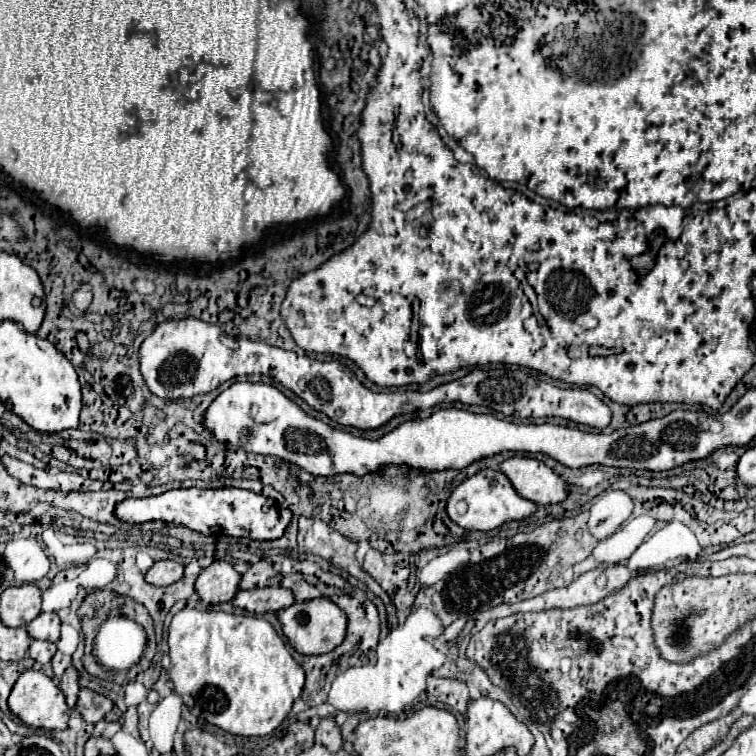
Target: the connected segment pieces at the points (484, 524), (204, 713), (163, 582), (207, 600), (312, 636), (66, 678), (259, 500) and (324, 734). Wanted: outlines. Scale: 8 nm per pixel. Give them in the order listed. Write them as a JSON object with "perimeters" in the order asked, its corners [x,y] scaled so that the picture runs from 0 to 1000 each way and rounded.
{"perimeters":[[[[652,620],[634,623],[631,628],[612,636],[612,642],[607,642],[591,663],[594,684],[607,697],[620,700],[620,702],[628,702],[628,700],[652,702],[671,689],[692,689],[692,687],[702,684],[708,679],[708,673],[710,673],[710,668],[705,663],[697,663],[694,657],[689,657],[681,649],[681,644],[676,642],[676,636],[663,623],[652,623]]],[[[239,806],[229,813],[224,827],[224,869],[226,888],[224,896],[231,906],[231,917],[242,925],[250,940],[271,954],[321,975],[352,974],[372,959],[382,946],[388,927],[398,919],[403,890],[401,882],[385,869],[380,853],[358,829],[356,821],[345,816],[308,813],[295,808],[261,808]]],[[[205,742],[202,750],[192,758],[192,769],[208,776],[221,776],[229,774],[231,769],[237,769],[237,763],[242,763],[242,753],[245,747],[237,742]]],[[[282,742],[266,755],[258,769],[258,784],[269,800],[287,800],[306,795],[316,782],[316,758],[300,742]]],[[[430,790],[388,798],[385,803],[366,808],[366,819],[372,824],[374,840],[382,845],[388,858],[398,866],[427,866],[440,861],[454,848],[456,832],[459,832],[456,811]]],[[[94,880],[89,882],[89,888],[81,896],[81,914],[89,922],[89,933],[97,938],[99,927],[102,927],[102,917],[104,917],[104,903],[102,903],[102,885]]],[[[226,647],[213,655],[189,657],[189,660],[163,660],[152,668],[152,681],[168,692],[194,692],[194,689],[216,689],[216,692],[234,692],[247,694],[263,705],[290,708],[308,708],[308,710],[327,710],[340,716],[369,713],[382,689],[385,676],[364,668],[356,657],[332,652],[327,647]]],[[[440,948],[425,951],[425,956],[422,956],[419,967],[417,967],[417,980],[425,983],[427,988],[433,988],[438,996],[451,993],[451,983],[454,983],[451,980],[451,967],[448,967]]]]}

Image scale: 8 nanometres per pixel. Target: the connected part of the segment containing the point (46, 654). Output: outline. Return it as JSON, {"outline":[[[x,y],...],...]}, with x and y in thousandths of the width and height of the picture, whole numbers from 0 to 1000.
{"outline":[[[44,848],[38,856],[38,869],[54,880],[62,880],[73,866],[73,851],[67,848]]]}

